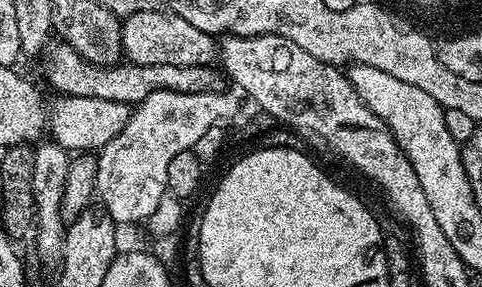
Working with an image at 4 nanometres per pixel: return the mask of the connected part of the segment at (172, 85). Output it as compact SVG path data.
M58 38L50 39L44 48L45 53L41 56L41 72L61 96L107 98L107 102L123 102L130 106L137 106L147 98L147 94L159 90L187 94L211 92L218 87L218 69L208 64L203 66L143 66L121 62L114 67L101 67L85 61L71 46Z

